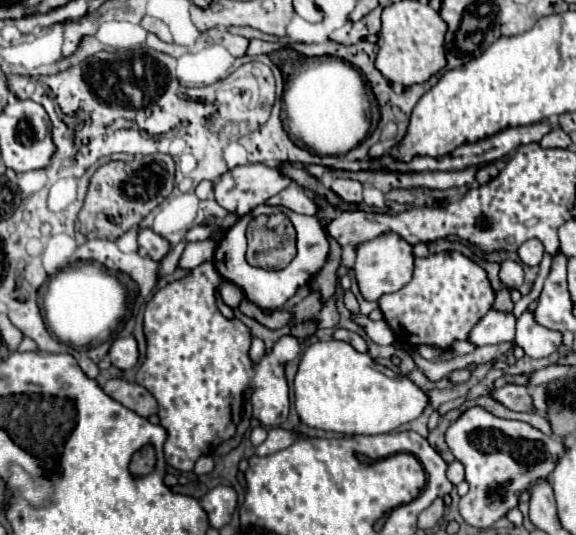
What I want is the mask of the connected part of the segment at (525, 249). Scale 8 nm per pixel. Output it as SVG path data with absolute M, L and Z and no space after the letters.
M528 239L518 247L518 255L524 265L540 265L544 255L544 245L538 239Z

